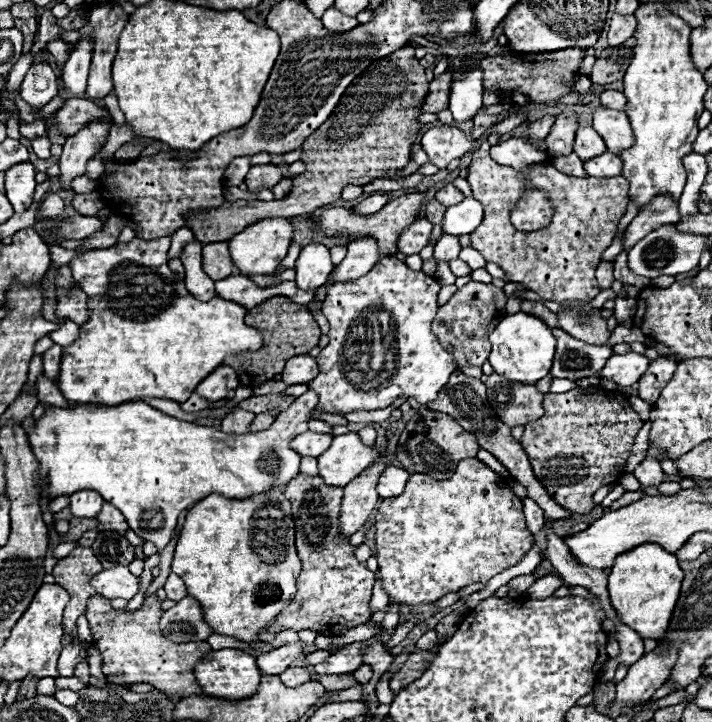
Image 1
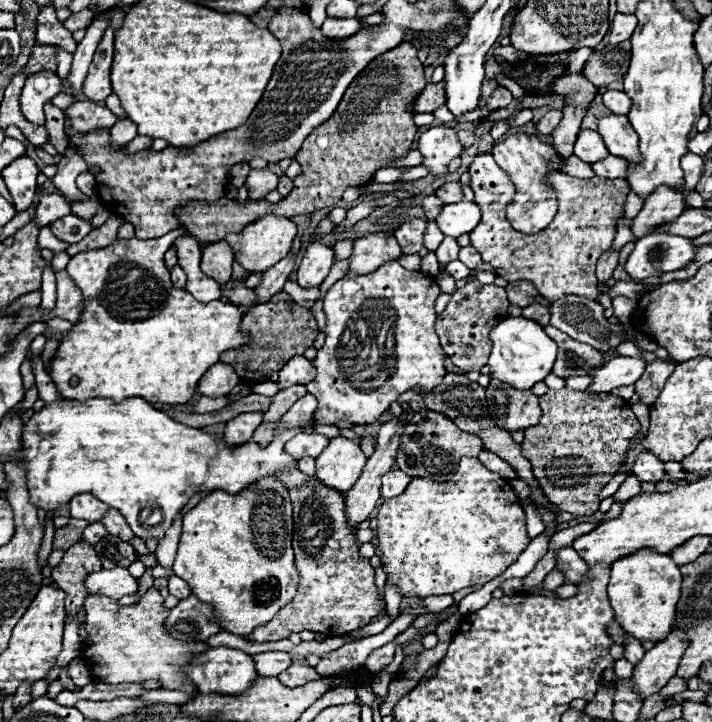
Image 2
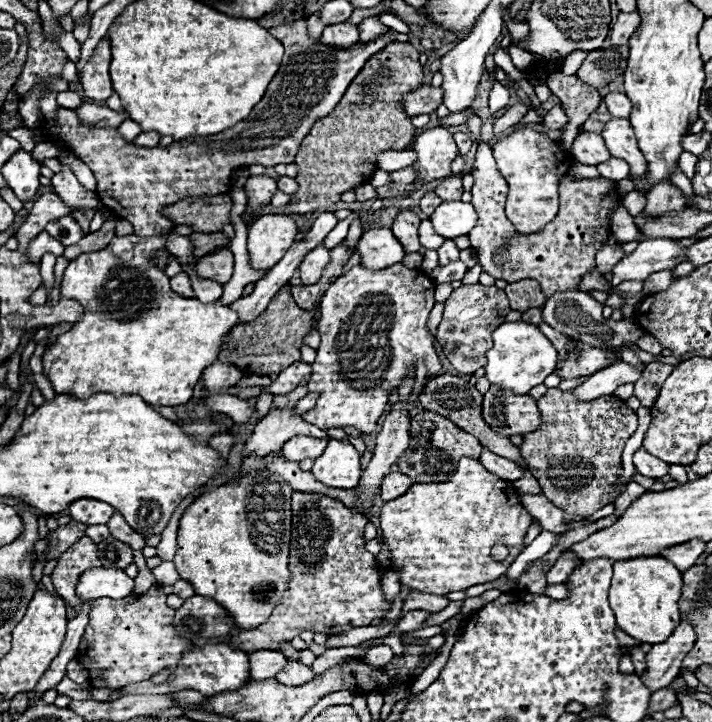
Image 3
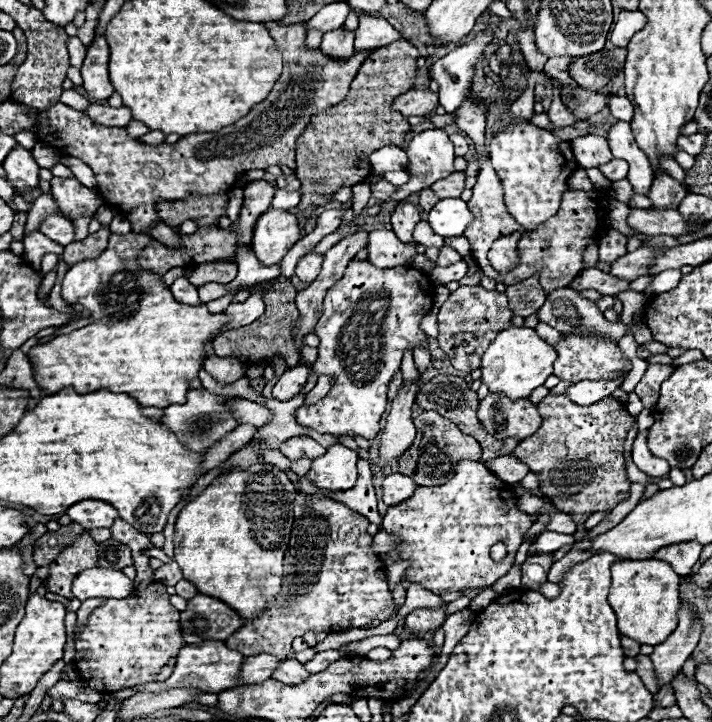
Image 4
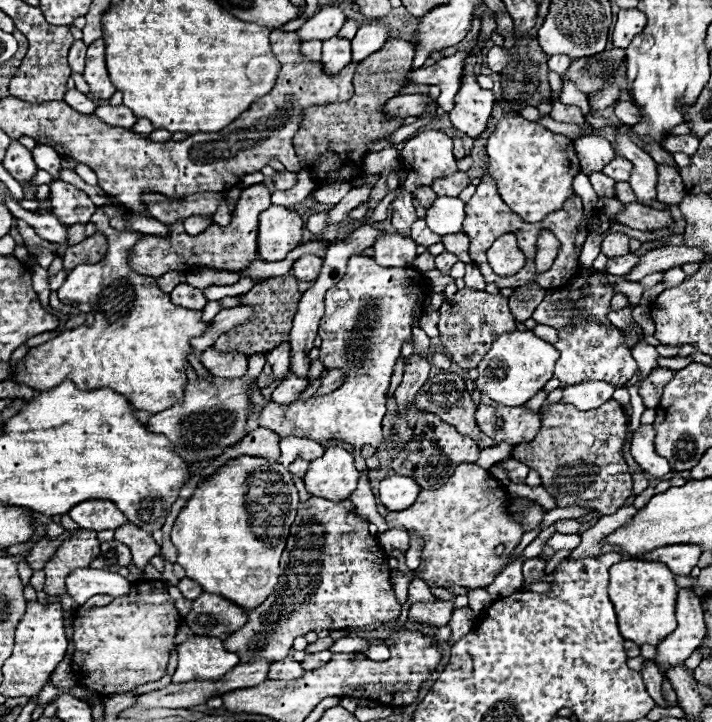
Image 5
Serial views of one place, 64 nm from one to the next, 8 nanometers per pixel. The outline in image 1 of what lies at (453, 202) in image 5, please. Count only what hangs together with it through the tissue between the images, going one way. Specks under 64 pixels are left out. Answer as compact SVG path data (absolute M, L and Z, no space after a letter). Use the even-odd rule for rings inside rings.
M464 198L464 202L448 206L444 214L444 232L452 236L462 236L462 234L472 234L478 224L482 224L484 210L482 204L474 198Z

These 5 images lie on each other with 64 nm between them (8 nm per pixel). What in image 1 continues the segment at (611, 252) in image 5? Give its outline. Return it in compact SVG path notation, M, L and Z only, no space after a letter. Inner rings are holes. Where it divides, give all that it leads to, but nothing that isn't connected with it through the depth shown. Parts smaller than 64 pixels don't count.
M600 262L598 270L596 270L596 280L598 280L598 288L600 290L608 290L610 288L610 284L614 282L612 262Z

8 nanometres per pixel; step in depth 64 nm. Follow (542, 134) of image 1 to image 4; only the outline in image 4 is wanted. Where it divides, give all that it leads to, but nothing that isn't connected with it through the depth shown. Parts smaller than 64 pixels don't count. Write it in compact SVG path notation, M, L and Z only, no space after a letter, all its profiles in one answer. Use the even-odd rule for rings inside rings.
M554 94L552 106L548 110L548 118L550 118L550 122L552 122L554 128L564 128L564 126L572 126L574 124L572 112L562 104L562 100L560 100L558 94Z

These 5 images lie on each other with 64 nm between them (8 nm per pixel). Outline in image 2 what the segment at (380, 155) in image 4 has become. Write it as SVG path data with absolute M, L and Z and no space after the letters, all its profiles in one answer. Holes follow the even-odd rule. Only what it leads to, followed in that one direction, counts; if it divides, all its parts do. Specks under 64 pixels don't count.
M410 150L402 160L398 160L398 162L394 162L394 166L398 168L398 166L418 166L422 162L422 154L418 152L418 150Z

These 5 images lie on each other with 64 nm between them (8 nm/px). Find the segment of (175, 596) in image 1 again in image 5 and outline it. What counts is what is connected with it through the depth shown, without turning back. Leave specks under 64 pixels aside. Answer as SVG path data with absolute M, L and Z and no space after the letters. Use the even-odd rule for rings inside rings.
M182 578L182 580L178 582L178 590L180 590L182 596L188 598L188 600L194 600L194 598L198 598L198 596L202 594L202 588L200 588L194 580L190 580L190 578Z

